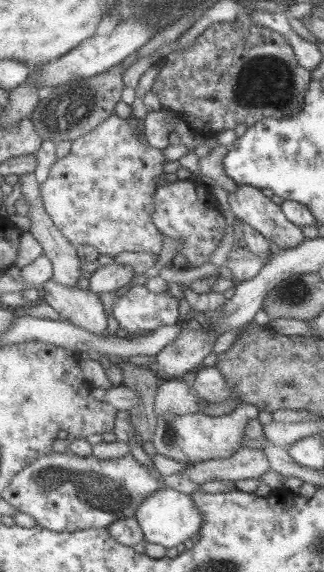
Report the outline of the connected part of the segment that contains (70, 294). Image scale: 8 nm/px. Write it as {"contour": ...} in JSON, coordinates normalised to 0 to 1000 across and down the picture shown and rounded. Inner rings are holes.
{"contour":[[[164,484],[133,495],[123,507],[133,510],[127,524],[164,535],[194,559],[330,587],[330,544],[296,512],[278,505],[191,500]]]}

